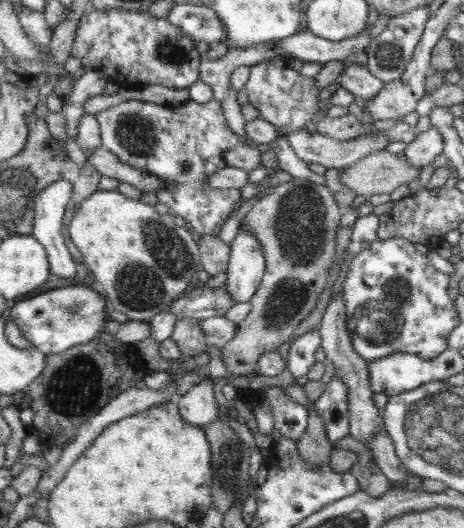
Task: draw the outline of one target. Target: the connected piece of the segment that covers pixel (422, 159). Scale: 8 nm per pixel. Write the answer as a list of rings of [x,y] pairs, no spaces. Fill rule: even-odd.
[[[431,126],[427,131],[417,134],[417,137],[407,144],[403,154],[413,166],[423,169],[425,165],[433,163],[433,159],[442,153],[443,147],[445,142],[441,132]]]

